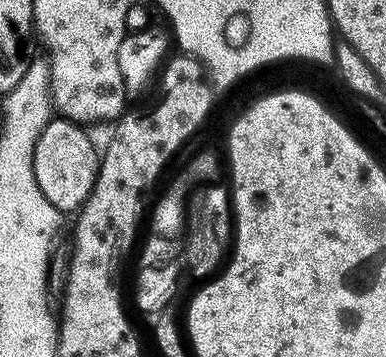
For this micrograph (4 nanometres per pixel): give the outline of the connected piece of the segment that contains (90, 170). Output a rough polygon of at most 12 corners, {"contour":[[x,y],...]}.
{"contour":[[54,116],[32,172],[63,212],[86,203],[100,150],[85,125]]}

